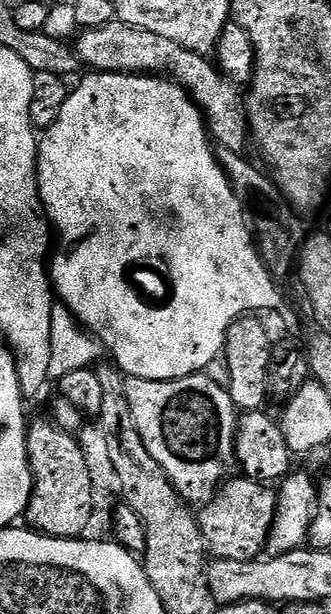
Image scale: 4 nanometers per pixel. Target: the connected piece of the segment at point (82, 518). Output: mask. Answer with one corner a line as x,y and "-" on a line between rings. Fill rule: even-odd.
55,421
36,422
27,427
26,452
32,469
32,495
26,511
27,525
50,538
78,538
92,522
92,470
88,458
80,451
75,433
63,430

